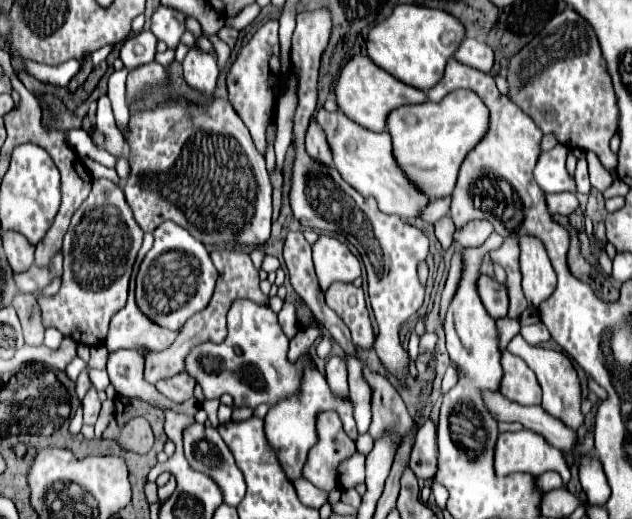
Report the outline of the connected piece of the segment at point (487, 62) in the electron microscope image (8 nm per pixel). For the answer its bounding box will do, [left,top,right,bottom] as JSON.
[455,38,495,72]

